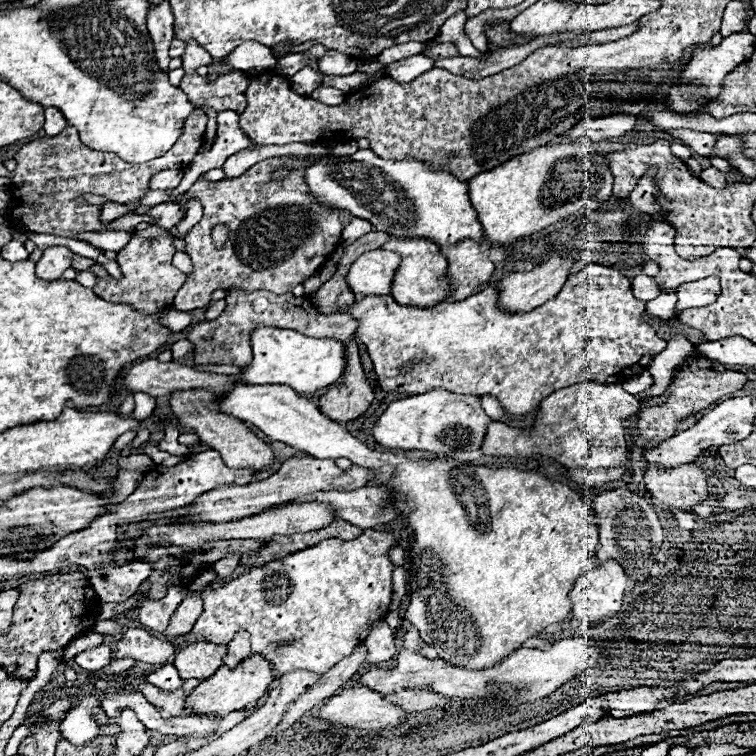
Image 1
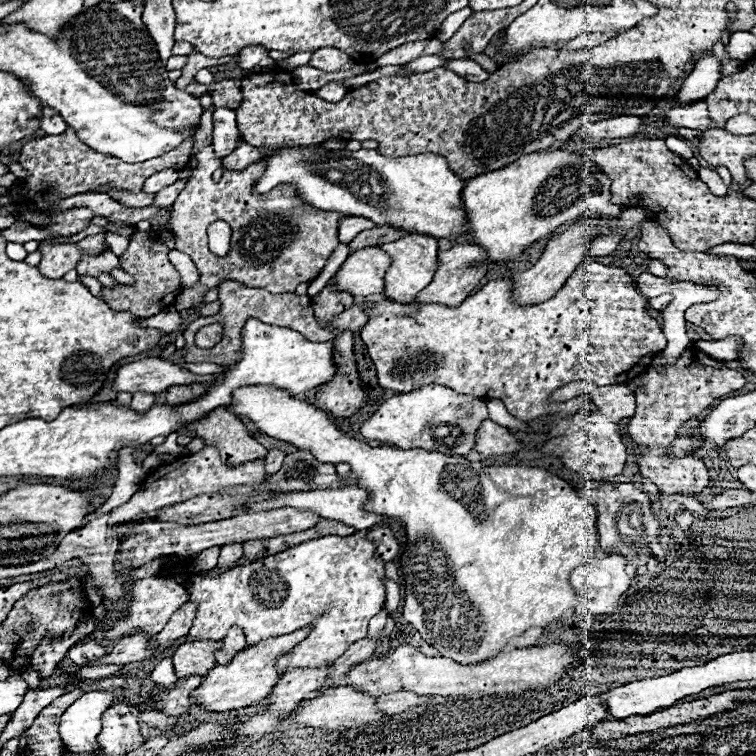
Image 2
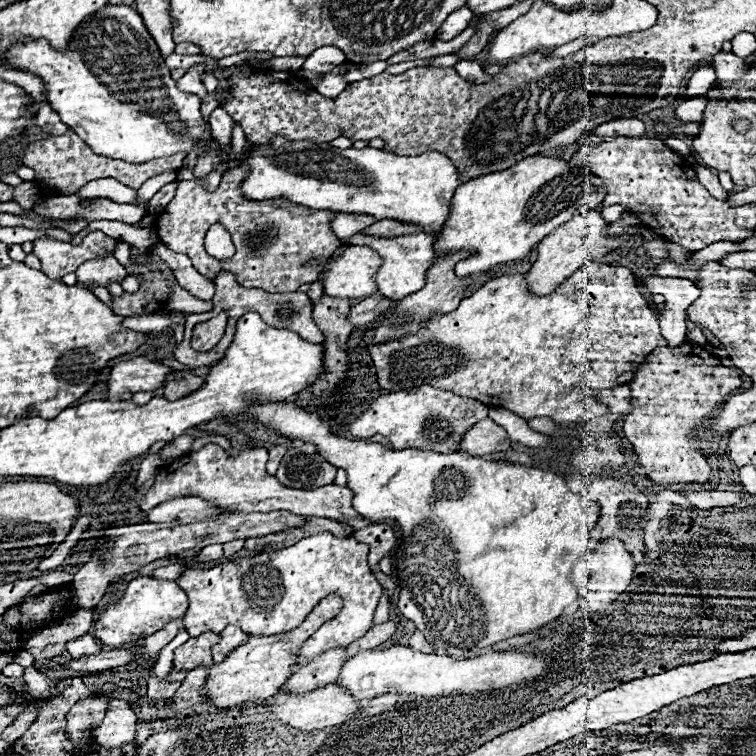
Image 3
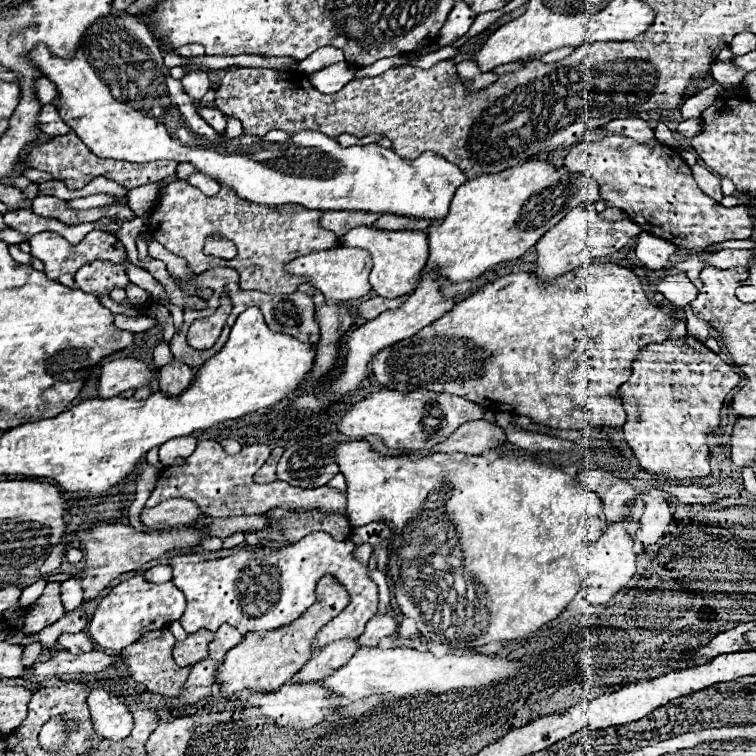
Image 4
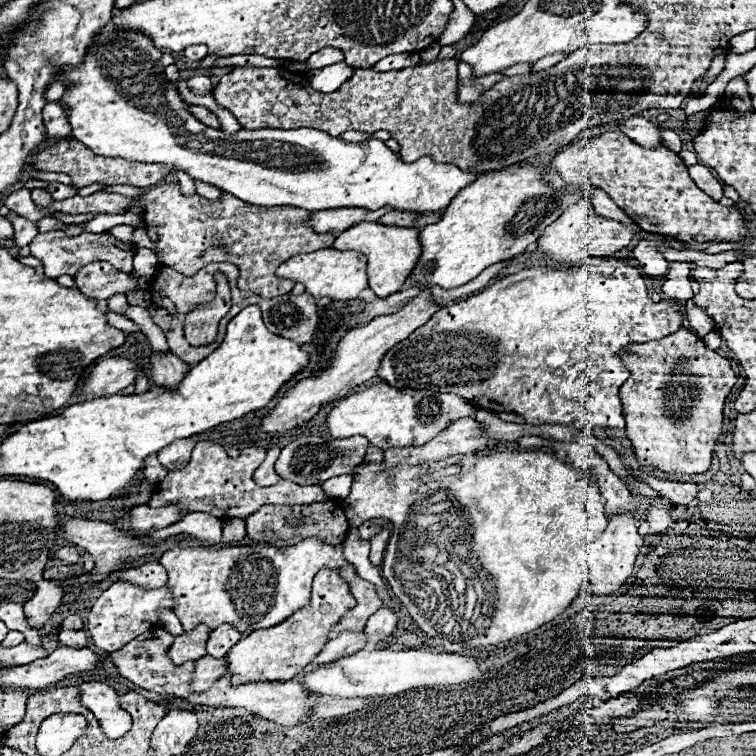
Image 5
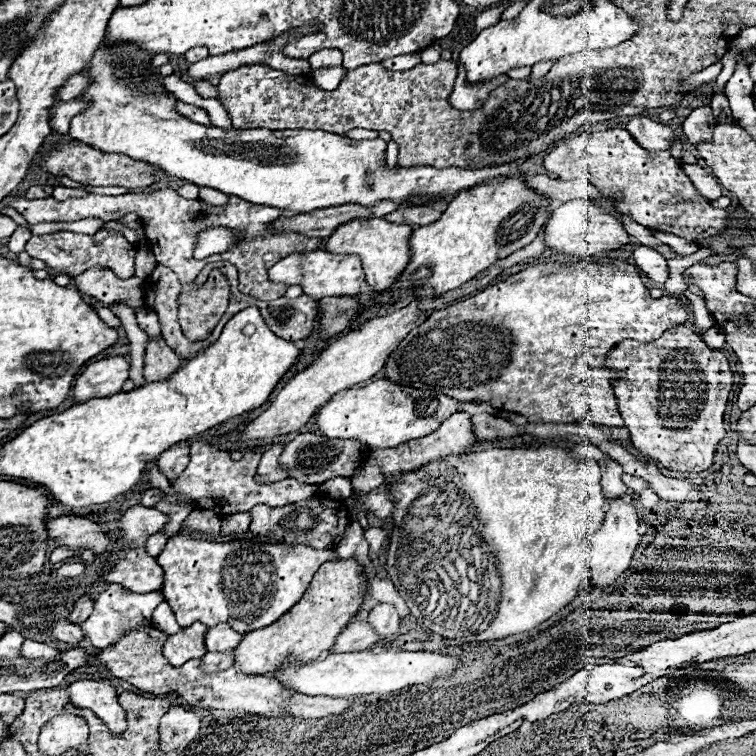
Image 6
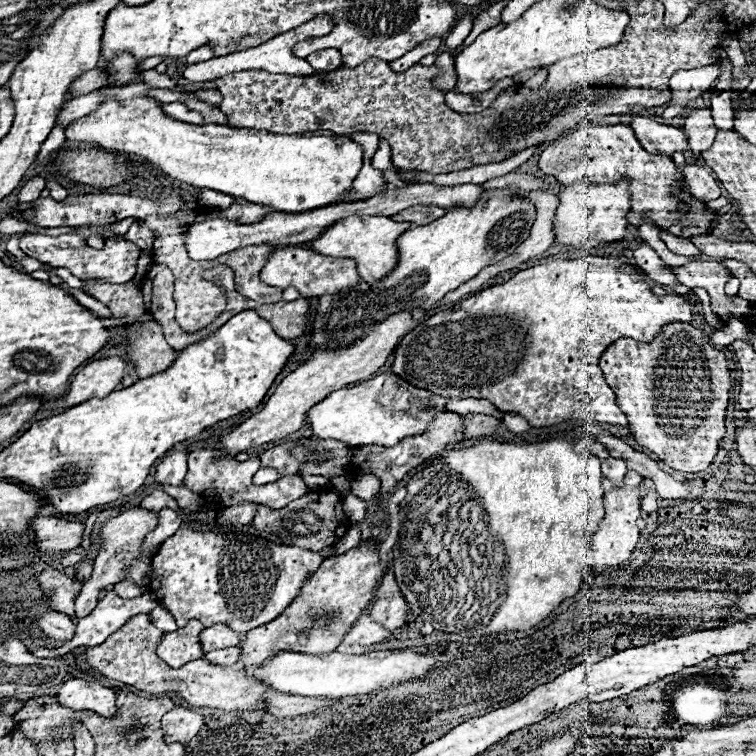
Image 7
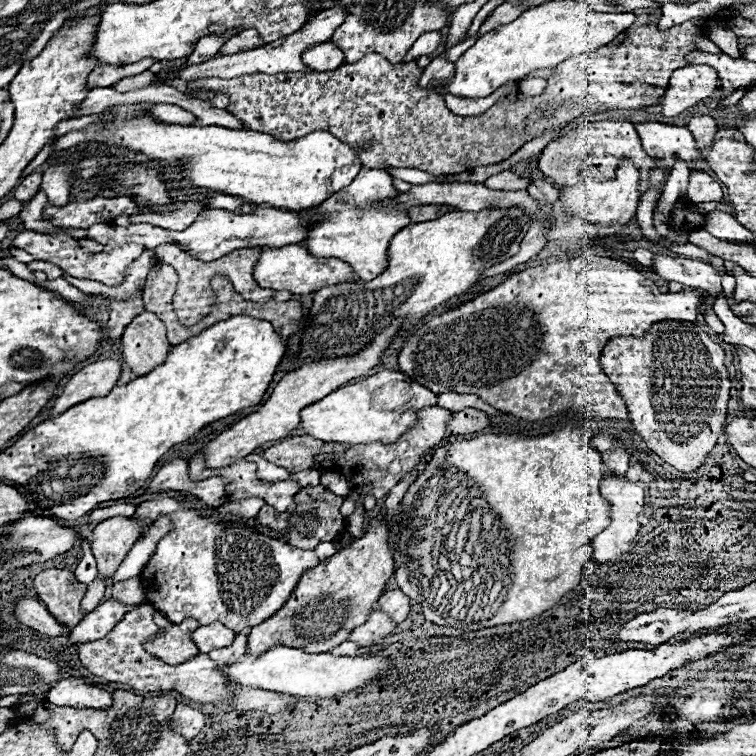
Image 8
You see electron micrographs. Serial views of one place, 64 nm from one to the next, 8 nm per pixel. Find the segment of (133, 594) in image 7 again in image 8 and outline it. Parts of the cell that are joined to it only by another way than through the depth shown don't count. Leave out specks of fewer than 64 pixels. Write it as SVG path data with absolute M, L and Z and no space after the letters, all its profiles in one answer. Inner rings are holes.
M134 578L130 582L114 582L110 592L114 600L128 606L138 606L144 602L144 588L140 584L140 578Z

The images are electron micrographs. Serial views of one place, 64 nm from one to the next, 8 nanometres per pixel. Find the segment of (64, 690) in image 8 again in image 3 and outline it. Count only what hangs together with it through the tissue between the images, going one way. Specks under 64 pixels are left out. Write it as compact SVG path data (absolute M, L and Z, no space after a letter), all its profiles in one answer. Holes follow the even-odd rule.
M112 698L104 712L102 722L94 730L98 744L116 748L124 742L132 742L136 736L136 714L124 700Z

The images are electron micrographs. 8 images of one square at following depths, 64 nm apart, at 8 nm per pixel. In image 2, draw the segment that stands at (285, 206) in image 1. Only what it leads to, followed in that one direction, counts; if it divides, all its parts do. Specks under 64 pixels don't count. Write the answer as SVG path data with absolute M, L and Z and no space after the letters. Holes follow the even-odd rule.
M202 148L196 154L198 168L172 204L168 222L168 232L176 242L176 250L186 252L200 272L200 284L196 288L184 288L176 308L182 310L202 302L202 294L208 288L220 286L226 278L250 288L264 288L272 294L294 292L298 284L318 278L326 260L340 244L336 232L342 214L324 212L314 206L310 208L310 204L304 204L296 196L296 190L286 184L264 196L254 196L254 180L264 172L262 162L250 164L244 170L226 170L222 180L214 184L208 174L208 160L202 156L204 152L208 152L208 148ZM216 220L224 220L232 228L232 250L224 258L218 258L208 250L206 228Z

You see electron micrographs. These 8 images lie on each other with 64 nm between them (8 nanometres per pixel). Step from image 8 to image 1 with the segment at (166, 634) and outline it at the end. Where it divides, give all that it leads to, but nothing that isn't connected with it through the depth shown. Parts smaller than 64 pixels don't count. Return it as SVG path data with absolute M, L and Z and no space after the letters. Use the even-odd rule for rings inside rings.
M196 642L176 652L174 666L182 680L190 680L190 678L206 680L210 674L214 674L222 666L224 654L226 654L224 644Z

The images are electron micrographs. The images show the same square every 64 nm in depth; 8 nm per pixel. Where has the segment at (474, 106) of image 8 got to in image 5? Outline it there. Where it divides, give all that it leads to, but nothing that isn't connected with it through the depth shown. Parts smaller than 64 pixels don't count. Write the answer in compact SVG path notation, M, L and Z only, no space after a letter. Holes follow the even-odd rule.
M460 62L458 64L458 102L462 104L478 102L478 98L502 78L504 78L502 74L490 74L490 76L482 76L476 80L472 76L472 68L466 62Z

